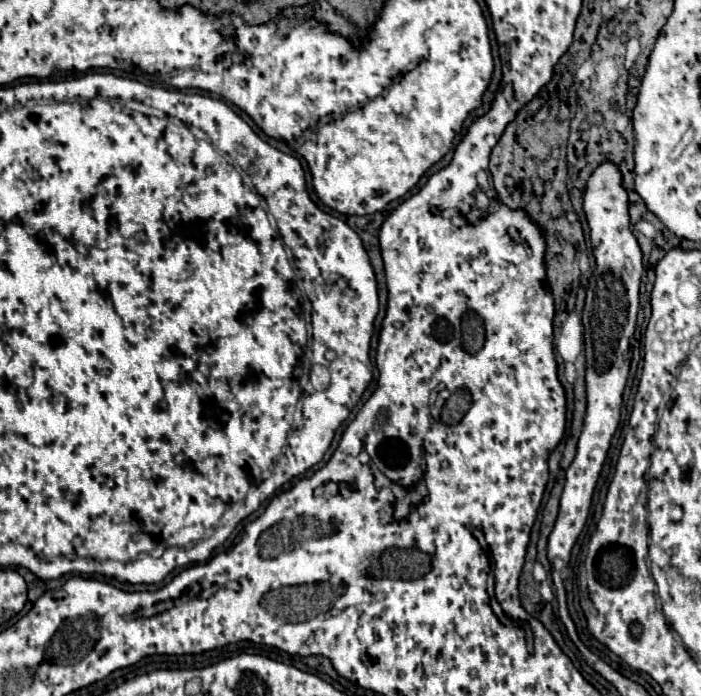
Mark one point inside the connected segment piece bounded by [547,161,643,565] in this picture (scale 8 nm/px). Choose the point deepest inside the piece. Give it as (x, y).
(608, 328)

